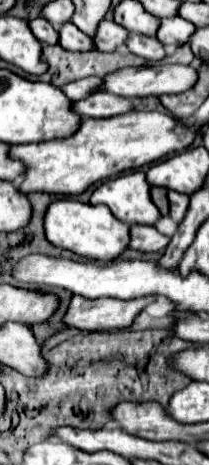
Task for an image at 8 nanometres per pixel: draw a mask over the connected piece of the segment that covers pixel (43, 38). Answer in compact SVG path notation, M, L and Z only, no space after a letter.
M37 17L37 19L29 21L29 27L41 43L47 43L47 45L57 45L59 43L59 31L53 29L51 23L47 23L43 17Z

